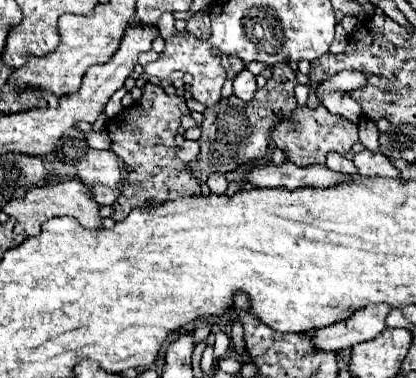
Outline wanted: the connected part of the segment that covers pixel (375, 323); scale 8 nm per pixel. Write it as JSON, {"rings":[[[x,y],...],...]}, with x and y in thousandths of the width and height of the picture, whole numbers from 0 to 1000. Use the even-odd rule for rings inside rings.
{"rings":[[[935,804],[877,810],[873,820],[858,820],[825,852],[805,852],[796,862],[757,873],[752,915],[767,926],[805,931],[897,899],[925,873],[925,841],[935,825],[940,825]]]}

